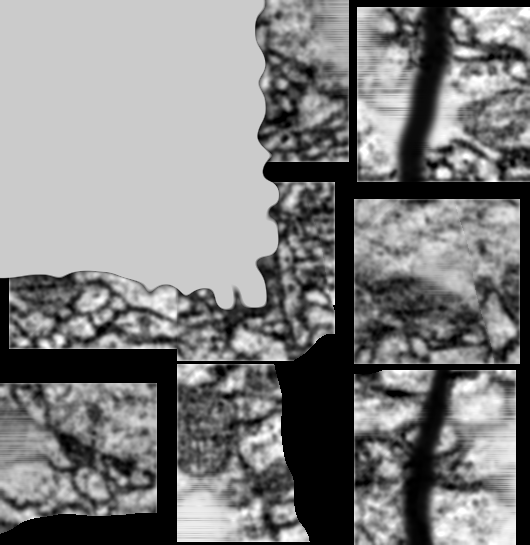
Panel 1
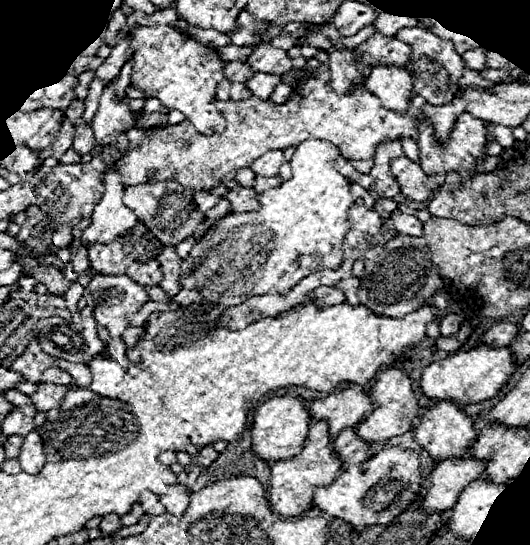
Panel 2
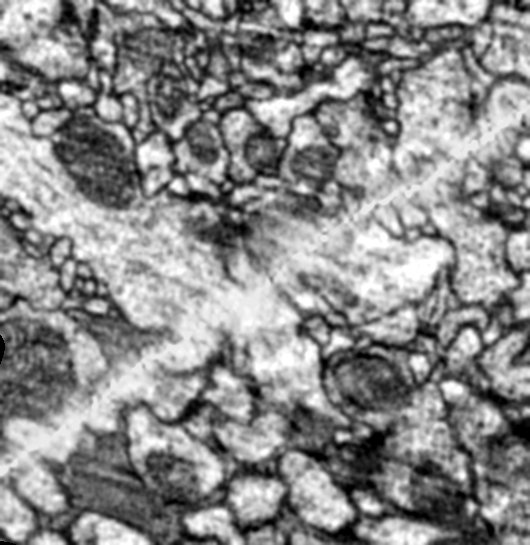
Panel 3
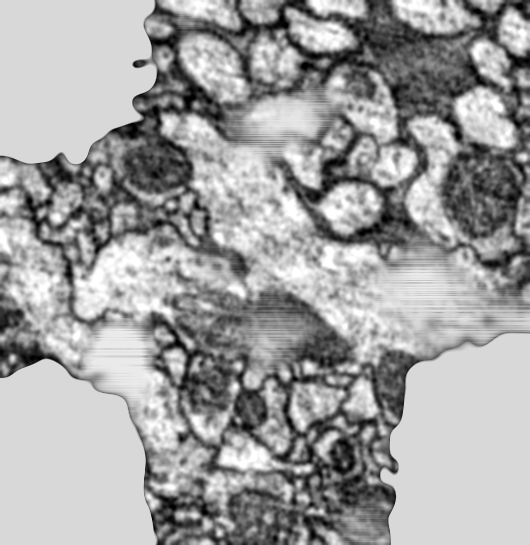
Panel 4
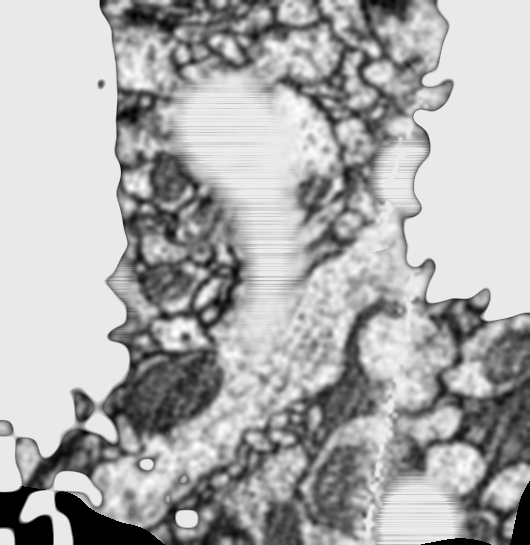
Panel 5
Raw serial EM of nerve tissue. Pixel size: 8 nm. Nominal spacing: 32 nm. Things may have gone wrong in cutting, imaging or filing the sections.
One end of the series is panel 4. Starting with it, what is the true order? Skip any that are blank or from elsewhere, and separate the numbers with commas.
4, 1, 2, 3, 5

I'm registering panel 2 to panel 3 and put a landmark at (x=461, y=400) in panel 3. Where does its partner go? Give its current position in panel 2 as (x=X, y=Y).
(x=453, y=202)

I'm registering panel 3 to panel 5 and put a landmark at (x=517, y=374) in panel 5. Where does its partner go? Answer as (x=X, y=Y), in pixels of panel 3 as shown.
(x=158, y=485)

